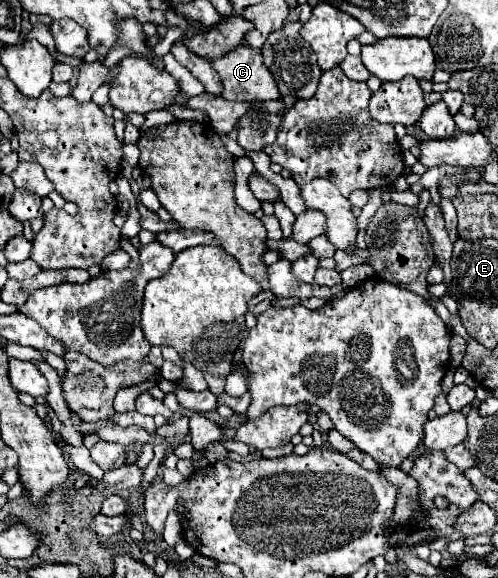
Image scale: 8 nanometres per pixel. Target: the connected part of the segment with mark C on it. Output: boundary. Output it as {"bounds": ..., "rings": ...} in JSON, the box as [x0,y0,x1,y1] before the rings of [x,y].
{"bounds":[211,44,281,100],"rings":[[[247,44],[219,56],[211,62],[213,70],[221,76],[223,98],[227,100],[271,100],[281,98],[271,72],[265,68],[259,50]]]}

